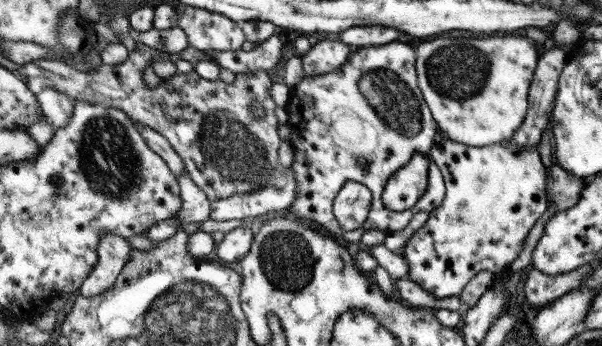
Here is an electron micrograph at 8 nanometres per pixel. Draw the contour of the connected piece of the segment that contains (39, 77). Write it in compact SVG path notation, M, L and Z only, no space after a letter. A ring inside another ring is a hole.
M136 40L135 43L135 51L130 51L126 61L121 64L102 63L96 71L86 73L76 70L74 66L66 62L40 59L21 64L18 68L18 77L34 95L38 95L44 88L54 88L60 94L68 96L72 104L76 100L86 100L90 104L98 104L104 108L118 108L126 112L136 123L146 125L164 136L170 147L183 160L190 178L200 187L200 190L206 193L208 200L230 198L236 193L249 193L261 189L279 163L280 142L285 138L276 117L277 105L270 96L275 81L272 76L258 70L254 74L236 74L233 83L227 84L219 79L210 81L201 78L193 71L188 74L177 73L159 86L148 88L142 76L153 50L146 43L142 44ZM254 102L260 102L265 106L264 117L252 116L250 106Z

